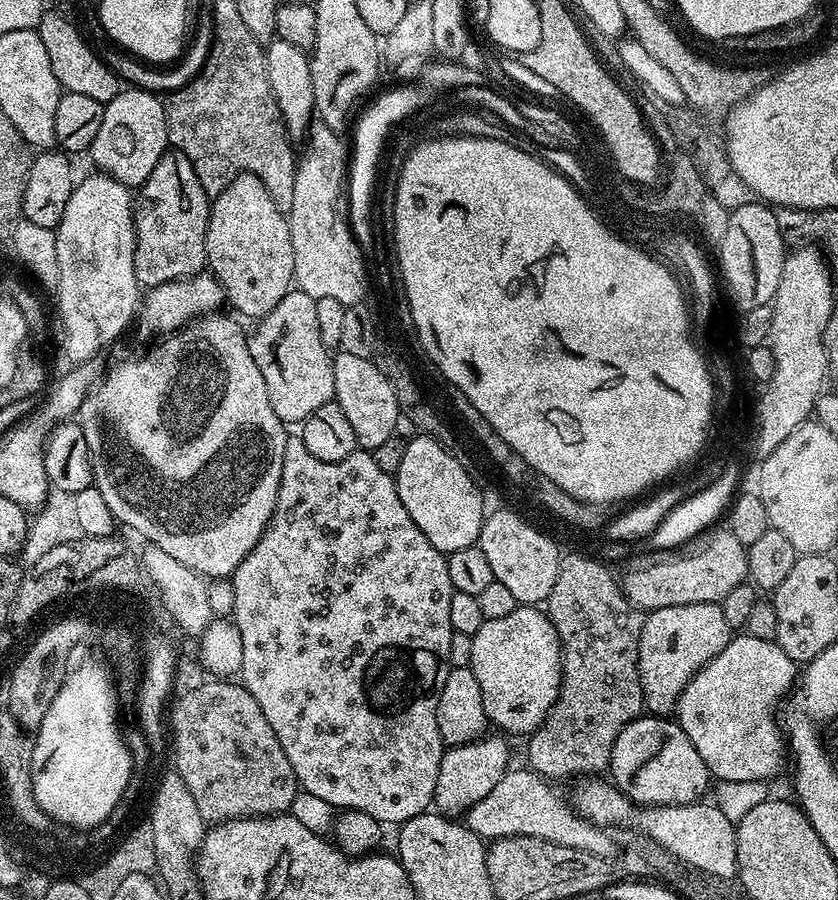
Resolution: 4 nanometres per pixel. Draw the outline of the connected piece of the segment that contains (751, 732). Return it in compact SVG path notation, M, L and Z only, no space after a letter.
M736 634L729 639L728 645L682 690L680 701L676 703L674 719L679 724L680 729L686 734L686 738L690 738L690 742L694 742L694 750L698 750L698 754L702 757L702 762L706 762L709 773L717 781L725 784L730 782L754 782L755 780L768 782L771 781L771 776L776 776L783 770L784 764L786 768L786 744L782 739L781 725L778 723L778 709L781 707L785 697L791 693L797 680L798 665L796 661L790 658L790 654L786 654L786 650L779 648L775 640L763 640L747 634Z

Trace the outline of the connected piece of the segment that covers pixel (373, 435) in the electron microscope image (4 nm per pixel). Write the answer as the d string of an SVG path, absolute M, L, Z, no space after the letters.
M340 350L332 361L334 366L334 402L342 406L342 414L354 429L354 438L361 449L371 450L382 446L397 435L396 423L401 423L402 413L394 386L385 378L375 359L358 358L358 354Z

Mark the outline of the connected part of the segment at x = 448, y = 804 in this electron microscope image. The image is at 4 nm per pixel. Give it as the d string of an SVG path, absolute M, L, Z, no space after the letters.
M485 734L474 742L457 744L445 751L442 766L438 766L438 786L434 786L435 807L445 816L456 818L469 812L471 807L482 801L509 771L509 741L503 735L492 735L496 736Z

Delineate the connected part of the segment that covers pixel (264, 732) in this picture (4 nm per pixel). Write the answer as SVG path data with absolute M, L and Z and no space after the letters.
M222 678L201 681L188 692L178 694L170 708L170 732L174 746L174 770L186 784L197 803L205 823L250 816L269 816L287 813L300 791L294 768L282 750L278 736L271 729L262 708L241 683Z

